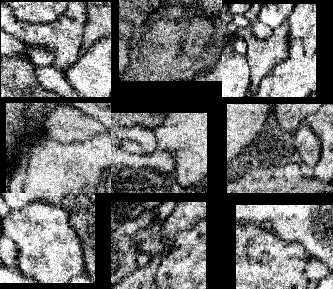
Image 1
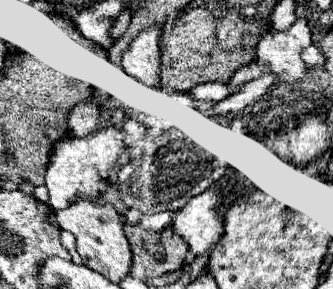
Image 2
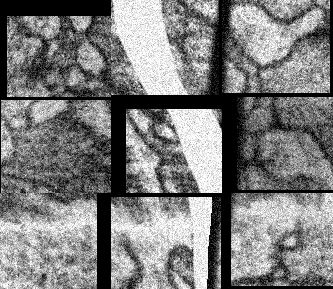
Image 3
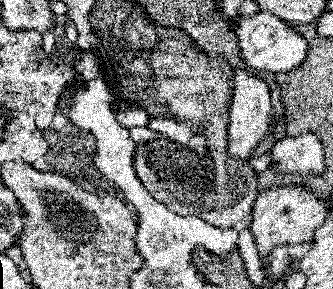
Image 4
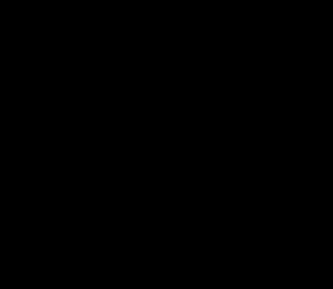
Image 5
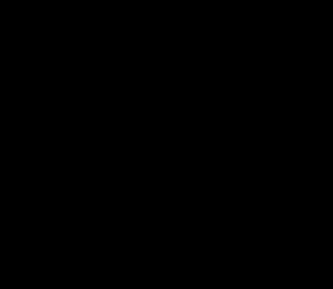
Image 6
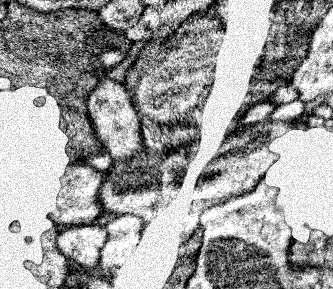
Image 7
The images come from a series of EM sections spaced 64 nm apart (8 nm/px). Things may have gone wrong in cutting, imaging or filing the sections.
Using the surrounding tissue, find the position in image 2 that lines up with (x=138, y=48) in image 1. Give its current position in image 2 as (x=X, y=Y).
(x=172, y=37)

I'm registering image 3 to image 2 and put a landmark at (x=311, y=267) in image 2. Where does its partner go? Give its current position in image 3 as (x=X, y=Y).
(x=8, y=273)

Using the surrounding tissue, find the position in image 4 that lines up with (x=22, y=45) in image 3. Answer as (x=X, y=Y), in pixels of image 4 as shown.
(x=20, y=34)

